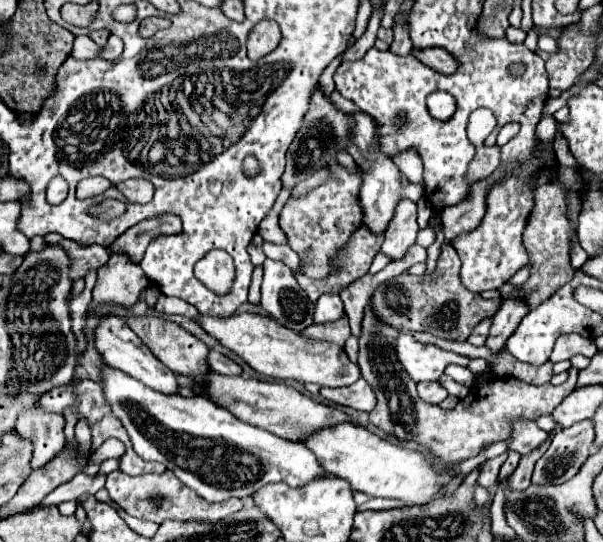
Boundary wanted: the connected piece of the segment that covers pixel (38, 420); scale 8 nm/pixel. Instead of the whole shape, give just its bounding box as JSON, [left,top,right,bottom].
[16,401,64,469]

